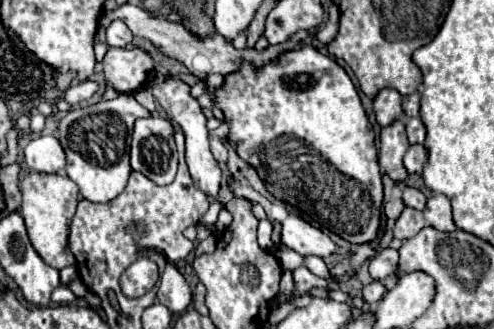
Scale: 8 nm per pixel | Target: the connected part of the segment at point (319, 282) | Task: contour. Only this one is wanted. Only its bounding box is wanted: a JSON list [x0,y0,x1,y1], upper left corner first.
[292,265,339,297]

